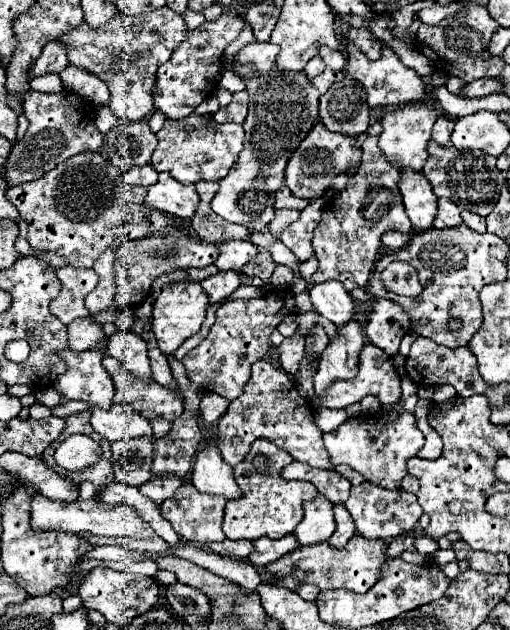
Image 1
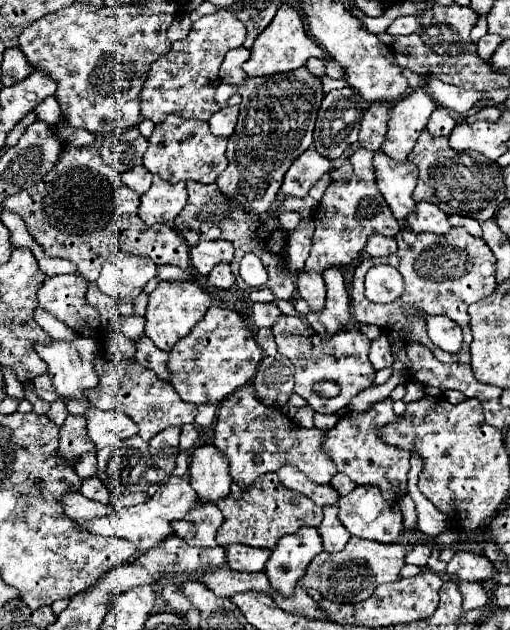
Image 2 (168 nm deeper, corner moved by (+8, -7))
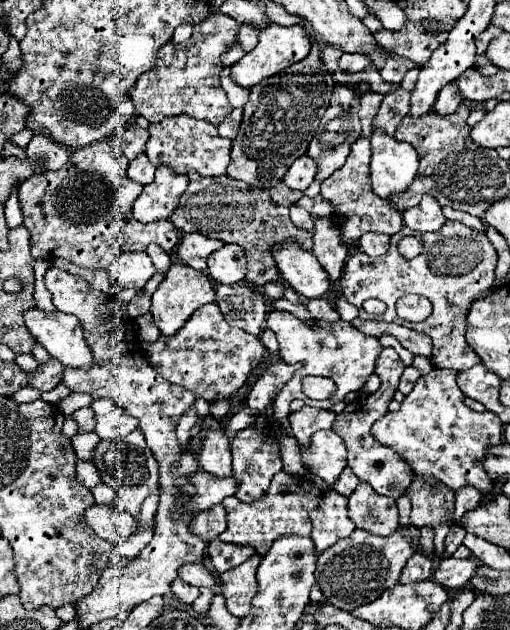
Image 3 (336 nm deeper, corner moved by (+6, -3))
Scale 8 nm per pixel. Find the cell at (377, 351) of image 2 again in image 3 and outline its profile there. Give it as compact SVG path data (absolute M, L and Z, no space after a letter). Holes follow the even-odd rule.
M385 347L379 355L379 359L375 361L375 373L381 377L381 387L377 393L369 395L365 401L361 401L361 405L356 401L345 407L345 411L341 411L333 423L333 431L337 435L341 435L341 439L345 441L347 447L347 465L351 467L351 471L365 483L369 483L379 495L387 495L393 499L399 499L401 495L405 495L407 487L411 485L413 479L413 471L407 465L407 461L403 461L393 449L381 445L373 435L371 435L371 425L381 419L387 413L387 405L393 399L397 385L399 385L399 377L403 373L405 365L399 359L399 355L395 353L395 349Z

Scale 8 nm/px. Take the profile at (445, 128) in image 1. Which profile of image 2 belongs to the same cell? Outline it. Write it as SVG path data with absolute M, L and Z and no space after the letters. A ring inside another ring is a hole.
M437 107L437 109L431 113L431 119L429 119L429 123L427 123L427 131L429 131L431 135L441 137L441 135L449 135L455 125L457 125L457 121L455 121L455 117L451 115L451 111L445 109L445 107Z

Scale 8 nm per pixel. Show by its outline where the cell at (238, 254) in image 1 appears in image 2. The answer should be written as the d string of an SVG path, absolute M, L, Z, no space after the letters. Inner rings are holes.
M201 241L197 247L191 247L189 251L191 265L201 273L207 275L215 263L221 261L233 261L233 245L229 241Z

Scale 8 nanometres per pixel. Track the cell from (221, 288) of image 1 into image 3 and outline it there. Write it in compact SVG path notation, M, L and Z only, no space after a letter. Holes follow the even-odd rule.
M225 245L219 251L215 251L209 259L209 275L217 281L217 283L239 283L245 279L247 273L247 263L245 263L245 255L243 249L239 245Z

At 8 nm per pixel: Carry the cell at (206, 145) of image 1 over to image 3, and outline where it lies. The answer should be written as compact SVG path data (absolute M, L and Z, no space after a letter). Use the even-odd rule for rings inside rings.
M175 115L167 117L159 123L149 125L149 141L145 155L149 161L159 167L167 165L175 173L189 173L195 169L203 177L217 177L225 175L225 169L229 165L229 151L231 151L231 139L225 139L217 133L217 127L213 123L193 119L187 115Z

